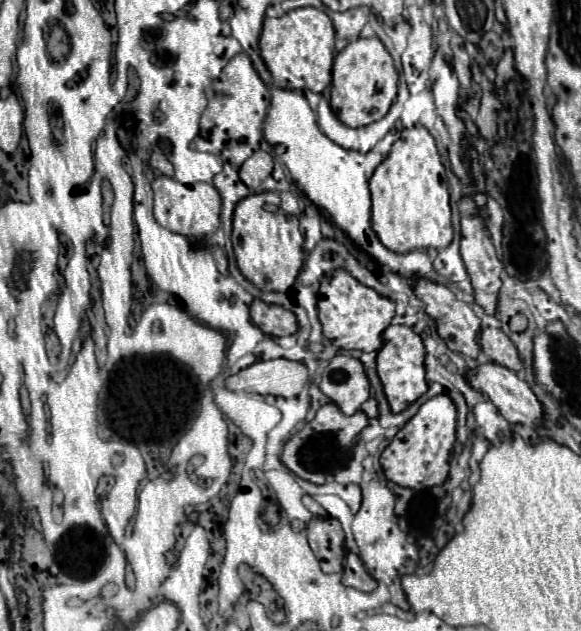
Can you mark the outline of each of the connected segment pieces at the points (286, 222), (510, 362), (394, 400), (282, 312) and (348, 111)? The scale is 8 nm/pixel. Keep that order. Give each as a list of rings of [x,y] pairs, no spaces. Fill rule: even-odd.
[[[253,193],[247,195],[245,199],[241,199],[235,207],[233,213],[233,249],[235,249],[235,257],[237,257],[237,265],[241,269],[241,273],[255,283],[261,291],[289,291],[299,275],[299,269],[303,265],[303,235],[299,231],[299,221],[295,215],[283,215],[281,211],[273,213],[273,207],[279,205],[279,195],[277,193]]]
[[[481,327],[479,343],[481,343],[481,353],[487,359],[491,359],[503,367],[509,367],[513,371],[521,369],[521,359],[517,355],[517,349],[513,347],[509,337],[501,329]]]
[[[389,325],[381,337],[383,337],[383,347],[377,353],[377,375],[381,379],[391,411],[401,413],[427,391],[425,365],[423,365],[425,347],[421,337],[411,327],[405,325]]]
[[[253,299],[251,303],[251,321],[267,335],[271,337],[283,337],[293,335],[297,331],[297,319],[295,315],[281,307],[281,305],[269,305],[261,299]]]
[[[377,39],[349,41],[343,51],[335,55],[331,71],[331,109],[349,127],[363,127],[387,115],[397,95],[397,71],[385,45]]]

